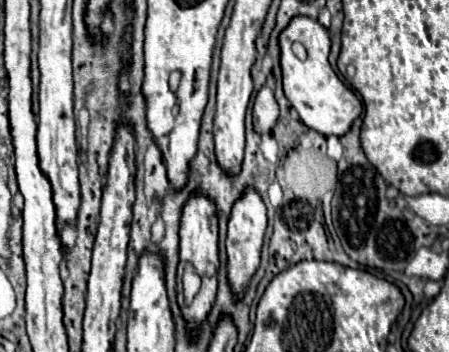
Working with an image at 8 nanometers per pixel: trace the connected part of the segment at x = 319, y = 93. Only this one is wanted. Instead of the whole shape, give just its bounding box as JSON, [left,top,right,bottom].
[278,16,362,136]

